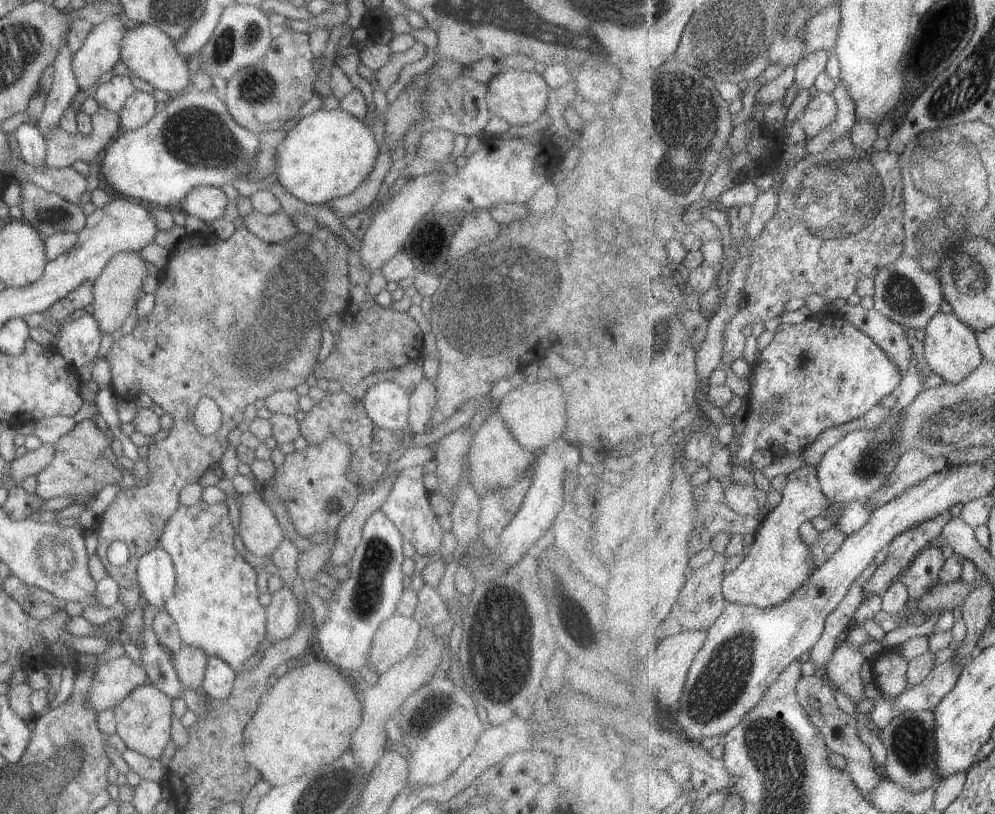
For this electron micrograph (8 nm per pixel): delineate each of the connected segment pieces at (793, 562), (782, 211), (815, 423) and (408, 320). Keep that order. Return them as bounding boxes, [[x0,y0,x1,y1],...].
[[723,465,833,609],[723,136,906,365],[738,312,904,464],[312,248,422,385]]

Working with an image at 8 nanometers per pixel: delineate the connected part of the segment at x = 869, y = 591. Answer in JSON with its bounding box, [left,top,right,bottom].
[864,512,952,598]

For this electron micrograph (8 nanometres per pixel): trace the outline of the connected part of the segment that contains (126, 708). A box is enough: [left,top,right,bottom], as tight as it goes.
[112,682,172,759]

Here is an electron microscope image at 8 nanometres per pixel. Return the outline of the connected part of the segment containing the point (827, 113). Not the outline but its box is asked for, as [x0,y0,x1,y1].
[798,90,839,139]

